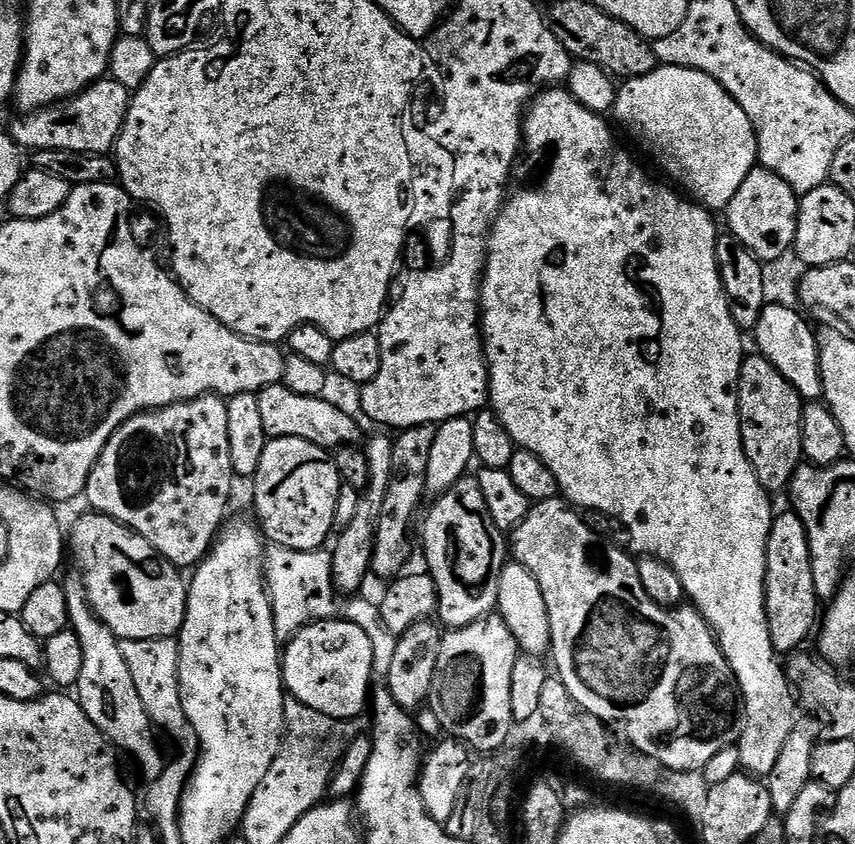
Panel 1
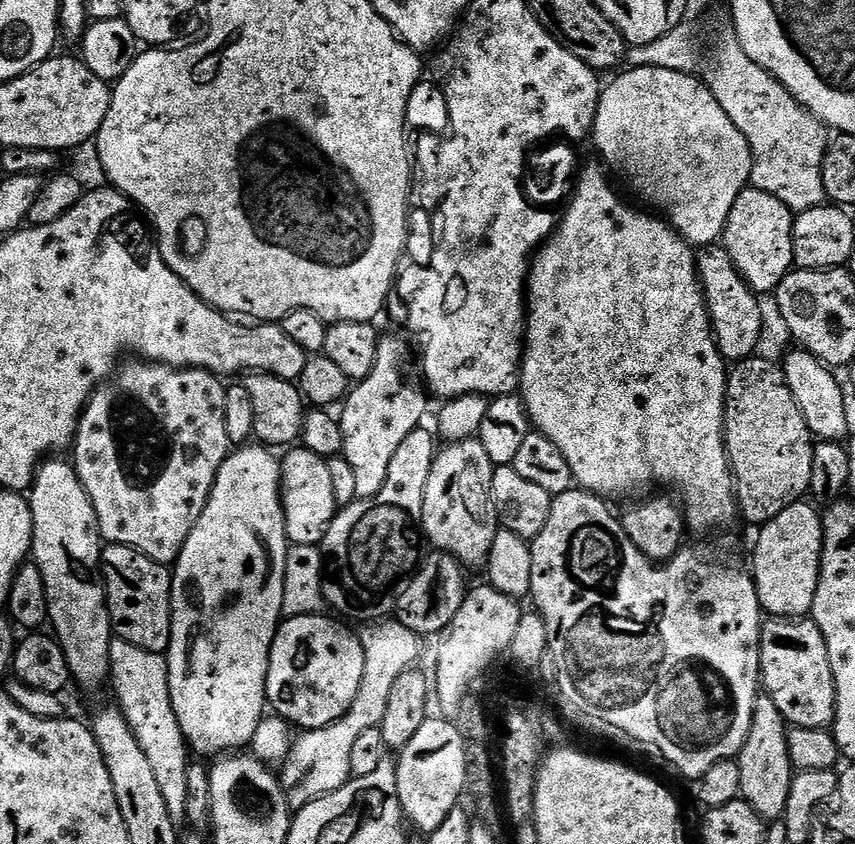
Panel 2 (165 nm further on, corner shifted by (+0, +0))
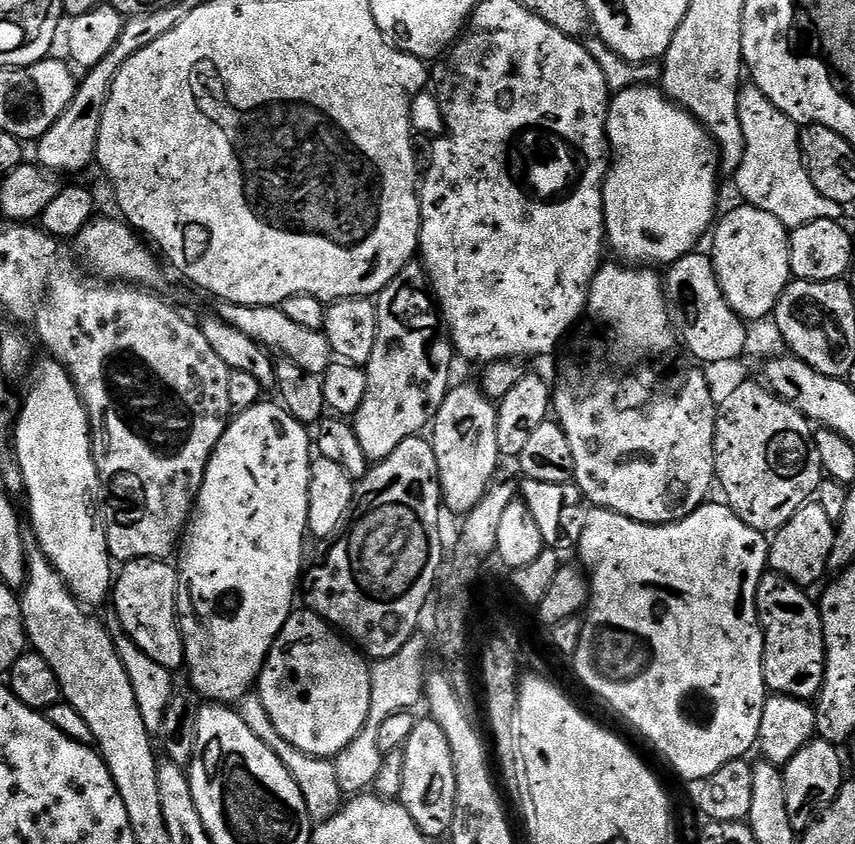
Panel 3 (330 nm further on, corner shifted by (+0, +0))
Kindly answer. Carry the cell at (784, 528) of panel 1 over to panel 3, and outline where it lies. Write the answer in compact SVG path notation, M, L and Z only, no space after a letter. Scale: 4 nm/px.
M804 504L802 510L798 510L798 514L794 514L794 518L790 518L790 522L786 522L786 526L779 528L771 537L768 545L768 568L801 586L818 583L824 572L829 571L828 559L830 550L834 550L836 529L837 525L822 510L820 504Z

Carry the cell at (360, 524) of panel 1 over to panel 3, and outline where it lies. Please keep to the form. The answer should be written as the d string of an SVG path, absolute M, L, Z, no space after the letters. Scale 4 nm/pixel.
M419 263L407 264L380 291L376 309L378 338L374 338L374 354L370 354L370 362L366 365L366 396L362 398L362 406L358 406L355 416L350 420L354 434L358 434L358 442L361 443L369 462L390 458L390 454L394 454L394 450L398 450L398 446L402 446L406 438L421 435L431 425L442 402L448 397L448 371L452 368L452 356L454 357L449 337L440 336L442 317L435 299L430 295L428 273Z

